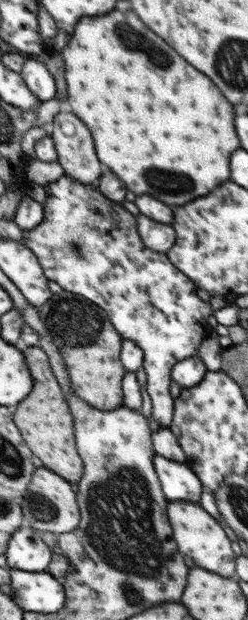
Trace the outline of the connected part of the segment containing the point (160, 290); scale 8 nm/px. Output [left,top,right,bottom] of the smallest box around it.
[23,175,214,427]

